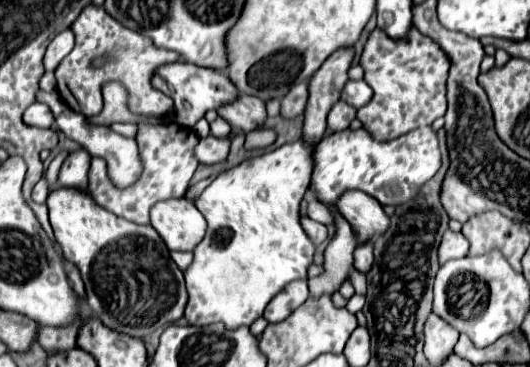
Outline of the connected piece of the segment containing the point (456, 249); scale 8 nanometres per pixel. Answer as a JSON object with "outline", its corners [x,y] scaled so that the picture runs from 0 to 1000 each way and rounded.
{"outline":[[[843,629],[836,640],[836,657],[828,668],[828,717],[836,722],[847,706],[862,706],[862,700],[877,700],[885,684],[885,662],[874,646],[874,635],[855,635]]]}

